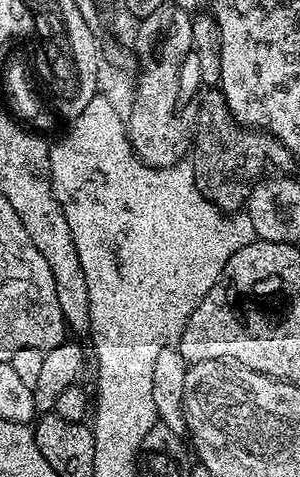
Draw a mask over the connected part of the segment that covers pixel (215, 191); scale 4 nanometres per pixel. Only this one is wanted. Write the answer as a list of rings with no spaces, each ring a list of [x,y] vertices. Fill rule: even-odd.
[[[207,88],[197,101],[192,138],[192,168],[196,187],[218,209],[241,210],[250,196],[251,189],[267,172],[266,164],[276,160],[278,153],[283,152],[282,144],[269,133],[239,125],[224,99],[221,88]]]

